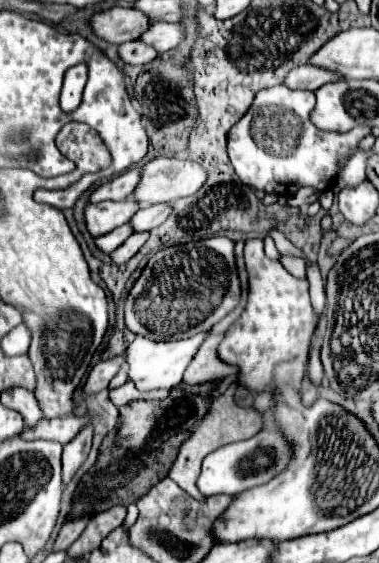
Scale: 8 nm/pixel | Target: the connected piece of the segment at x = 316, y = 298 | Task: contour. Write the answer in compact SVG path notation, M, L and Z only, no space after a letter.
M307 263L307 279L311 285L311 303L317 313L323 313L325 307L325 287L317 263Z

